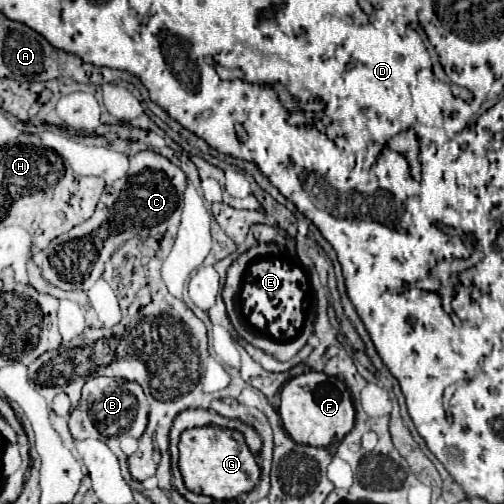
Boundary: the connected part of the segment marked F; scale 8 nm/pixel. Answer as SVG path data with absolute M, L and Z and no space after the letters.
M306 371L290 379L282 389L282 401L278 413L282 417L284 429L296 443L312 447L328 447L334 441L342 441L344 435L354 427L354 405L346 383L338 377L328 377L326 373Z

